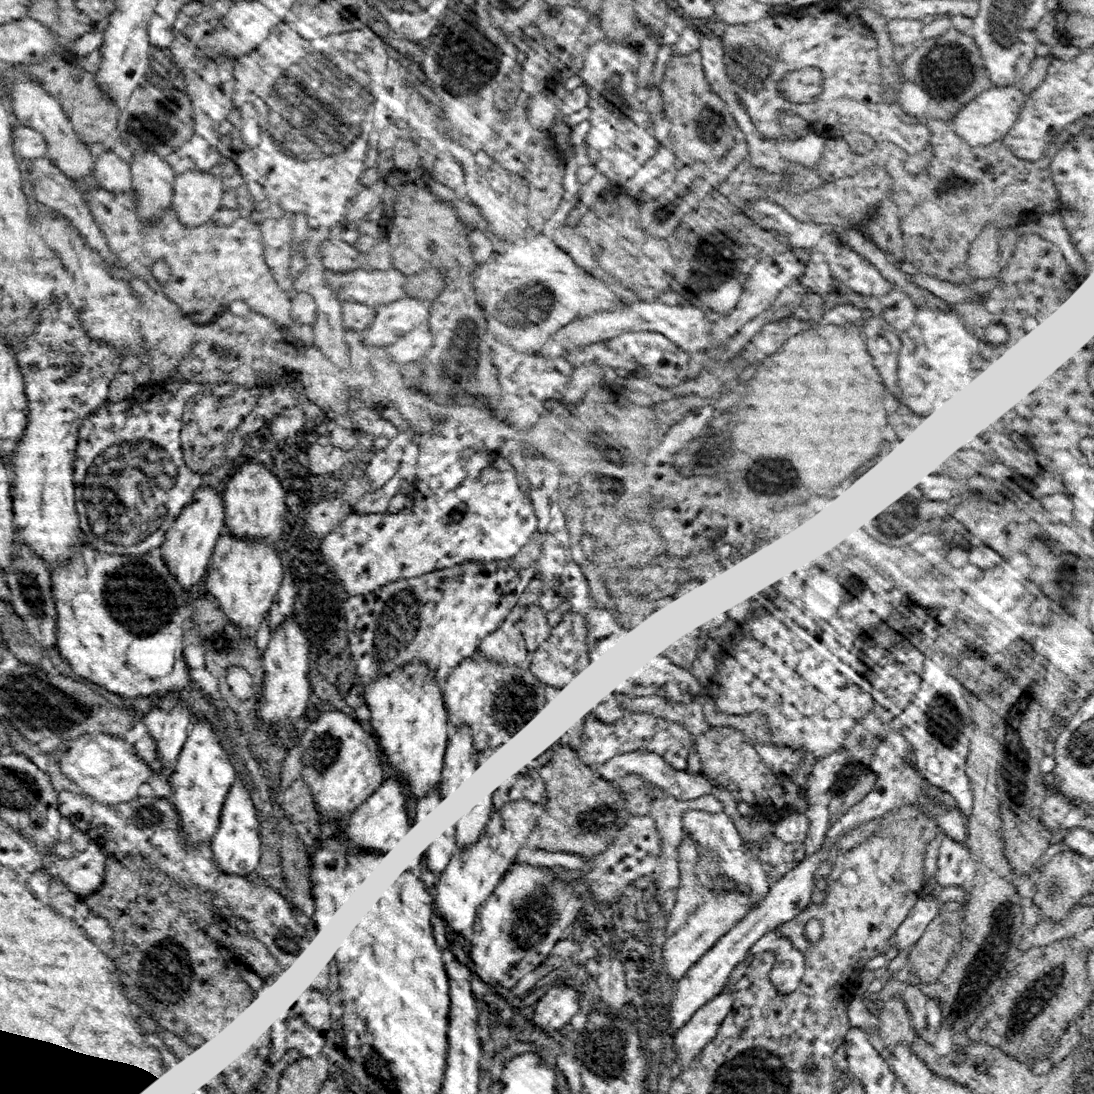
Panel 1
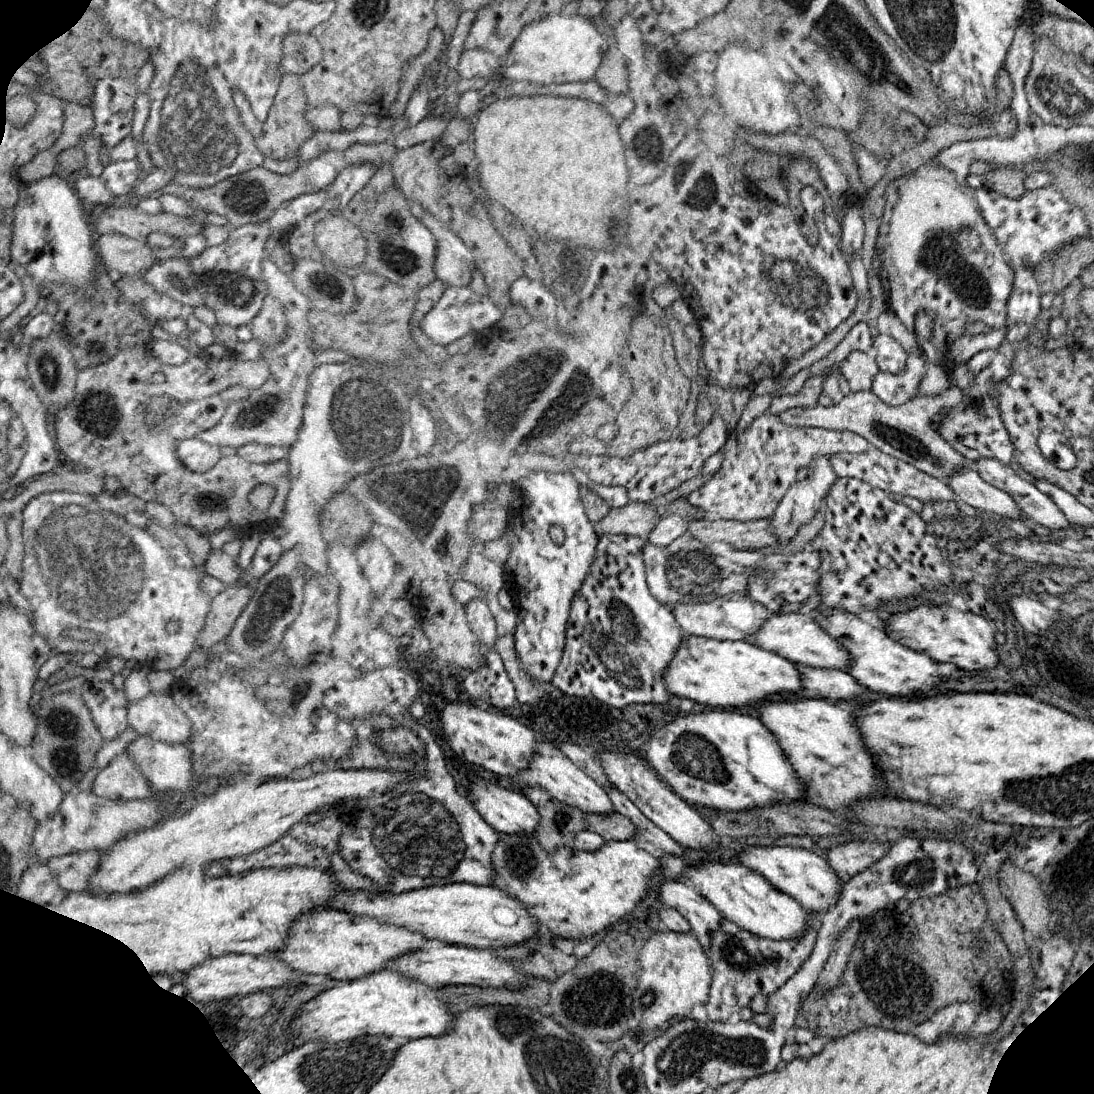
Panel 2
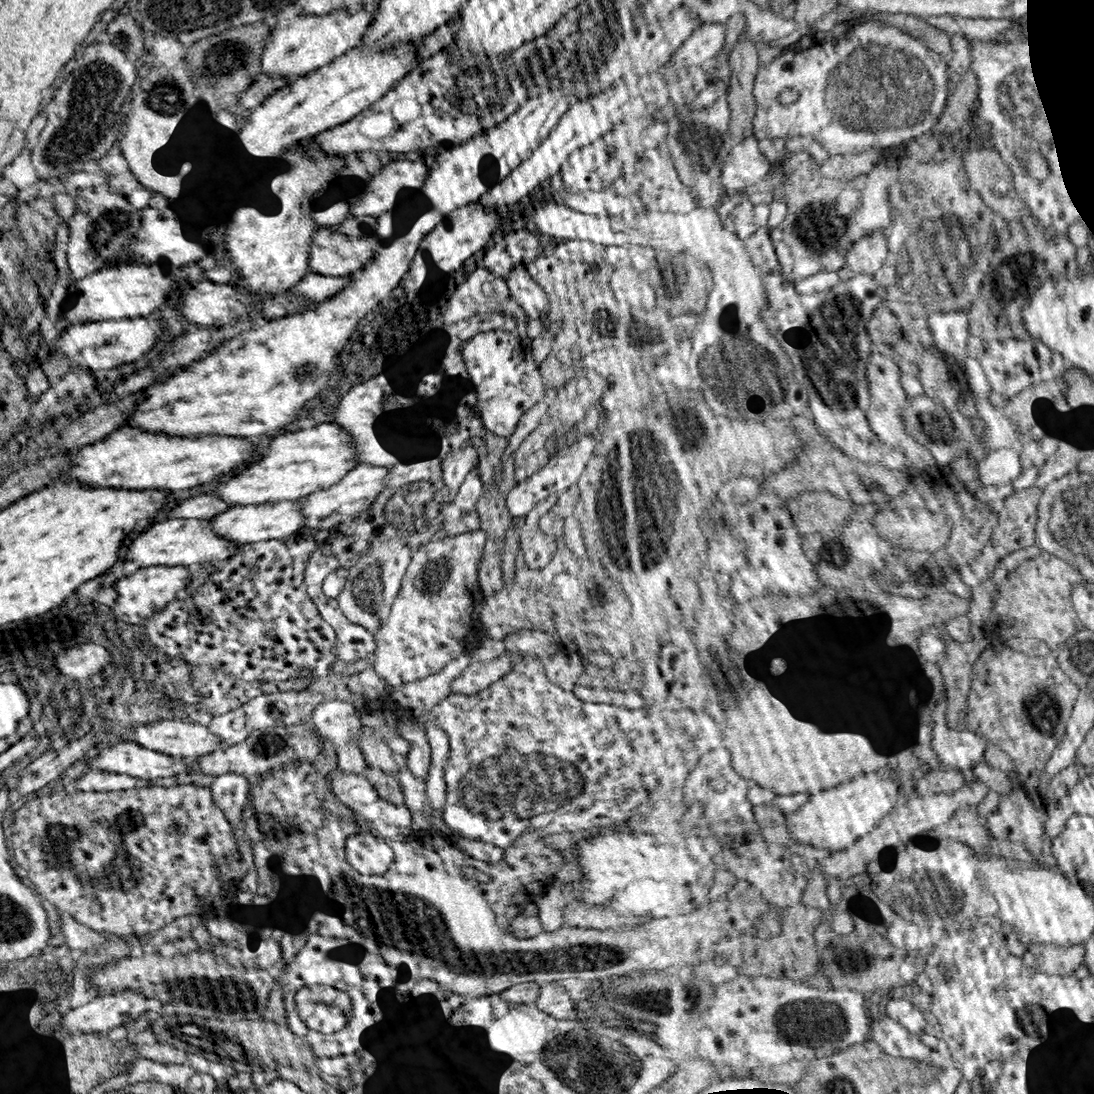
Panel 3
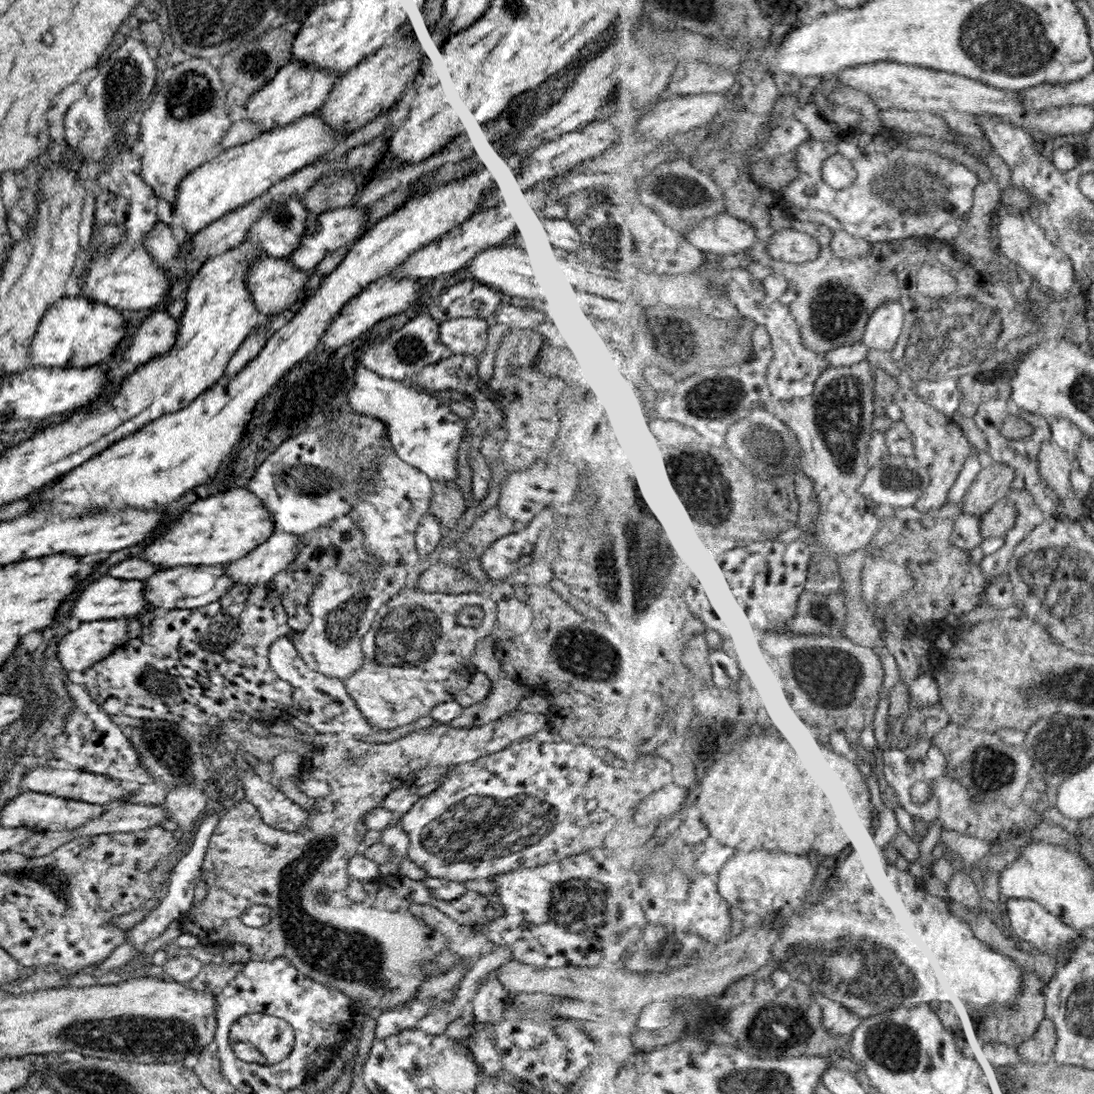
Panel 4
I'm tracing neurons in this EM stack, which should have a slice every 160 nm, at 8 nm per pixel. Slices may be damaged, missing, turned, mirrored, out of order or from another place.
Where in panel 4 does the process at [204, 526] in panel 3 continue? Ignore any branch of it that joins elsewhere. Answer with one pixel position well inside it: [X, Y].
[108, 598]

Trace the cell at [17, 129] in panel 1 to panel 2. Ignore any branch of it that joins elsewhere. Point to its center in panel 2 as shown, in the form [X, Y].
[36, 884]

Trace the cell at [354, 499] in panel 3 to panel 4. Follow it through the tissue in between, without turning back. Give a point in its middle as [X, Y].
[279, 550]

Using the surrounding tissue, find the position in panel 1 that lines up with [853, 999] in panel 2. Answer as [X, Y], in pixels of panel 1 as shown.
[130, 949]

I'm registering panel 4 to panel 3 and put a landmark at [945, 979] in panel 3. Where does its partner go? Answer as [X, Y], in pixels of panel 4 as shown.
[890, 1057]

